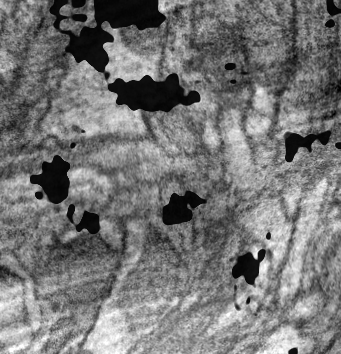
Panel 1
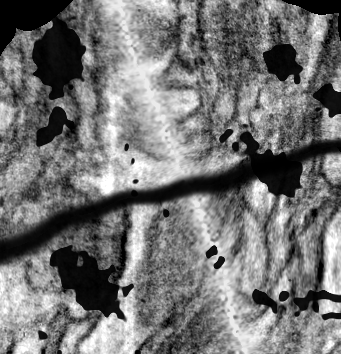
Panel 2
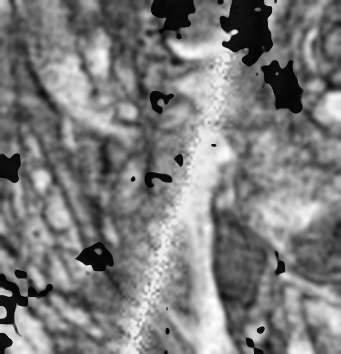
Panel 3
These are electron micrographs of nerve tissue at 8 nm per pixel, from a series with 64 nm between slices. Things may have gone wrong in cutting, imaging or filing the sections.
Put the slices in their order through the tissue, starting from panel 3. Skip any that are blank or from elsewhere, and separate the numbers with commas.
3, 2, 1

